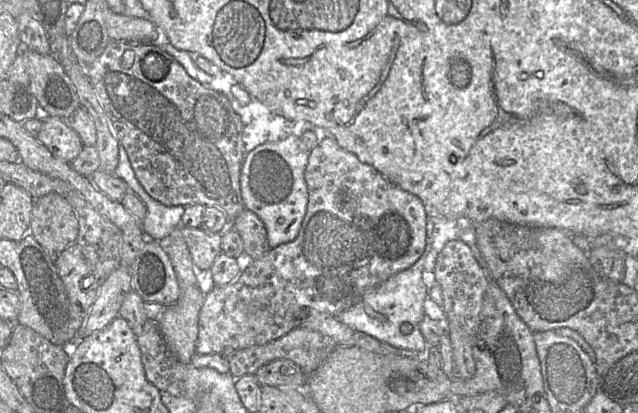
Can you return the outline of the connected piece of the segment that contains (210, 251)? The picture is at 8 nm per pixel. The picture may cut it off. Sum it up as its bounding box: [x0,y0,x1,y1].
[181,227,222,270]

